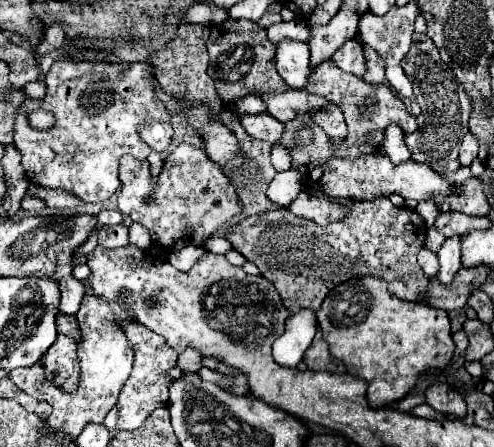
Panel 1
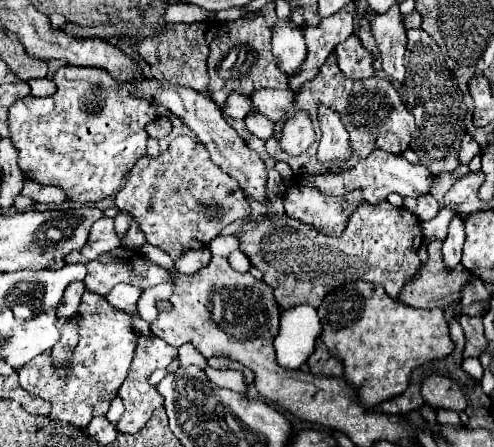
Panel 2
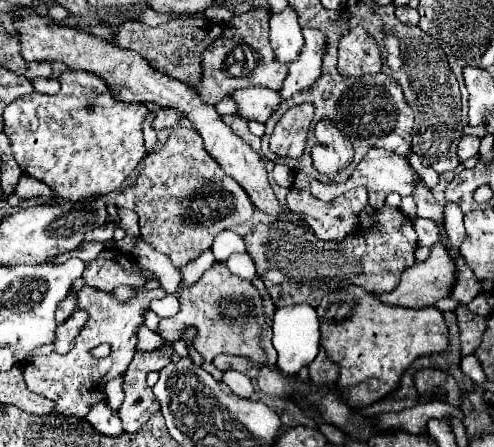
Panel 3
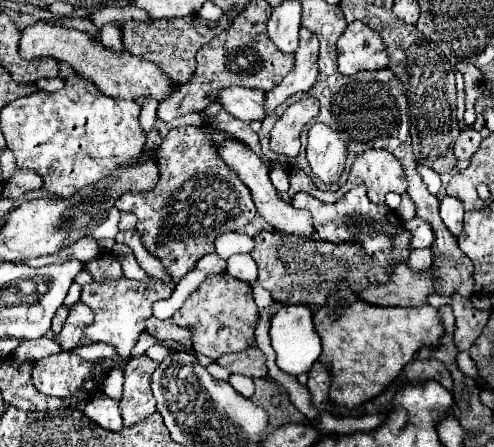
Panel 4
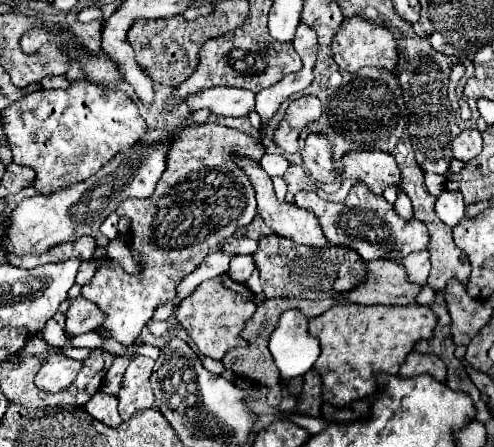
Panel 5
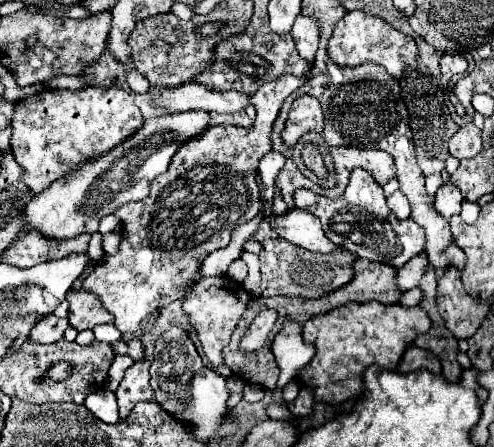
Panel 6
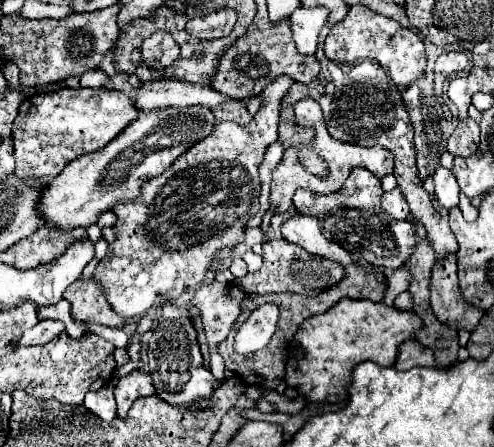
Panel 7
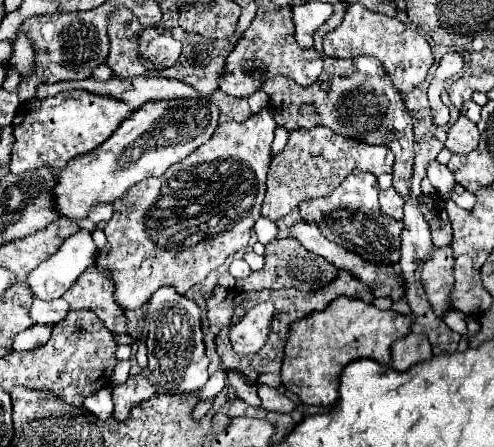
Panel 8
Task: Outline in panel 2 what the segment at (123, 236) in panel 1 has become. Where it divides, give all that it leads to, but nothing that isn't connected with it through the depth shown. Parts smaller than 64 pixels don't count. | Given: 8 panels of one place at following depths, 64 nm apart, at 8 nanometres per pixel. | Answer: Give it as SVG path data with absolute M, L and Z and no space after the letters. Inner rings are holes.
M102 218L100 222L96 222L96 226L92 228L92 240L86 242L86 246L78 252L70 252L66 256L66 262L68 264L74 264L74 262L82 262L82 264L88 264L90 260L94 260L96 256L104 254L104 252L110 252L112 248L118 248L122 244L120 236L116 234L116 228L114 228L114 222L110 218Z

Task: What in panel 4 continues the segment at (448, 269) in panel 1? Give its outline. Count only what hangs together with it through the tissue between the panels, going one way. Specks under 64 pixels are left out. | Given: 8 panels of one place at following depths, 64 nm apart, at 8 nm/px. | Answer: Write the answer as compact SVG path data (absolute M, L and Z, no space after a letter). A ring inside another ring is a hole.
M446 196L440 202L440 216L442 216L444 224L448 226L448 230L454 234L454 238L458 238L460 236L460 230L462 230L462 216L464 216L462 202L458 198Z

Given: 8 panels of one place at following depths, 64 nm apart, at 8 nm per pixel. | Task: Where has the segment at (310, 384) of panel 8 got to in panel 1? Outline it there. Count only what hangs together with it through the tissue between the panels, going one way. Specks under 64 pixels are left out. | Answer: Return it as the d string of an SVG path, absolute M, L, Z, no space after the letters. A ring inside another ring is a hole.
M358 276L332 288L320 312L316 314L330 354L346 364L350 374L362 376L368 382L368 402L372 408L384 408L400 402L414 386L422 372L428 368L446 368L454 354L454 340L450 332L448 312L432 308L424 302L404 302L388 292L386 282L378 276Z

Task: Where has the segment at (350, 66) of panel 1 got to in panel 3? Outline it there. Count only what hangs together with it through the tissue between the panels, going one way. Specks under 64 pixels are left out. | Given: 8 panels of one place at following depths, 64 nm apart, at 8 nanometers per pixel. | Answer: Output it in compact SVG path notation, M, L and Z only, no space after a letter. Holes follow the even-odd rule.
M352 28L338 46L338 72L342 76L362 76L380 72L380 50L364 28Z

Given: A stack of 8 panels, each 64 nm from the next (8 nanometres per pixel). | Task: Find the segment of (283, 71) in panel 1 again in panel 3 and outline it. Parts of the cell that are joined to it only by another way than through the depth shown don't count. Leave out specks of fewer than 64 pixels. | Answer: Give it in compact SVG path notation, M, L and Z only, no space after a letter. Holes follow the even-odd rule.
M290 6L284 12L270 16L270 44L282 64L290 64L296 60L296 56L300 56L304 38L298 26L296 10Z

